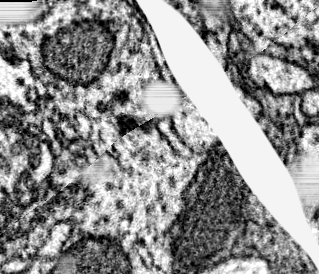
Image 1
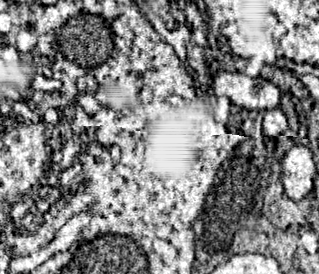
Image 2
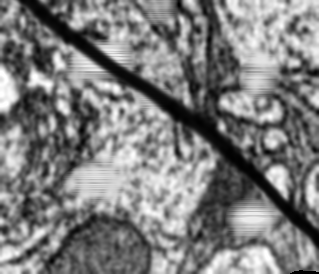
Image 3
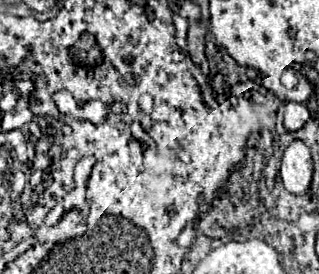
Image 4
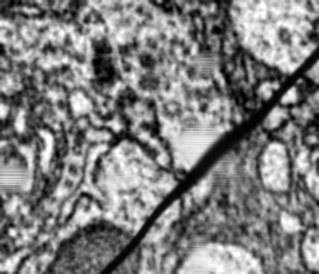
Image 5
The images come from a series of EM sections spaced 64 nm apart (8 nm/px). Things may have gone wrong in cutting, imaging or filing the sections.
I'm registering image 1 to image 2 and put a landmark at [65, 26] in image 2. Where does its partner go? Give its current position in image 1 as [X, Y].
[56, 41]

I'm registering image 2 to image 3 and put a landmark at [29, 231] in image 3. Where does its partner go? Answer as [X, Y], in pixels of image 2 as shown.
[35, 239]

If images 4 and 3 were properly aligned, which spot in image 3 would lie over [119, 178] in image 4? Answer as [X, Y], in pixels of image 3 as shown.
[136, 158]

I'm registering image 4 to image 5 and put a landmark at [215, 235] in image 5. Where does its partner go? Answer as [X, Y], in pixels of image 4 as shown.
[233, 234]

